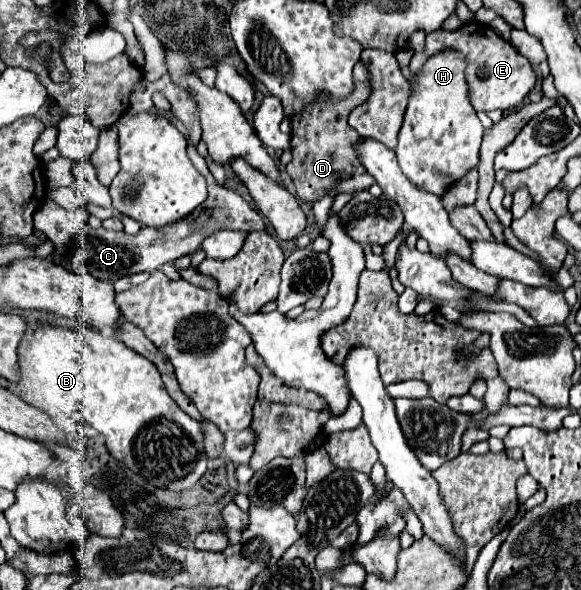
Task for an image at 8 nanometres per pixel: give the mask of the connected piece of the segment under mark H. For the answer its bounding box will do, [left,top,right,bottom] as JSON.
[396,49,482,195]

